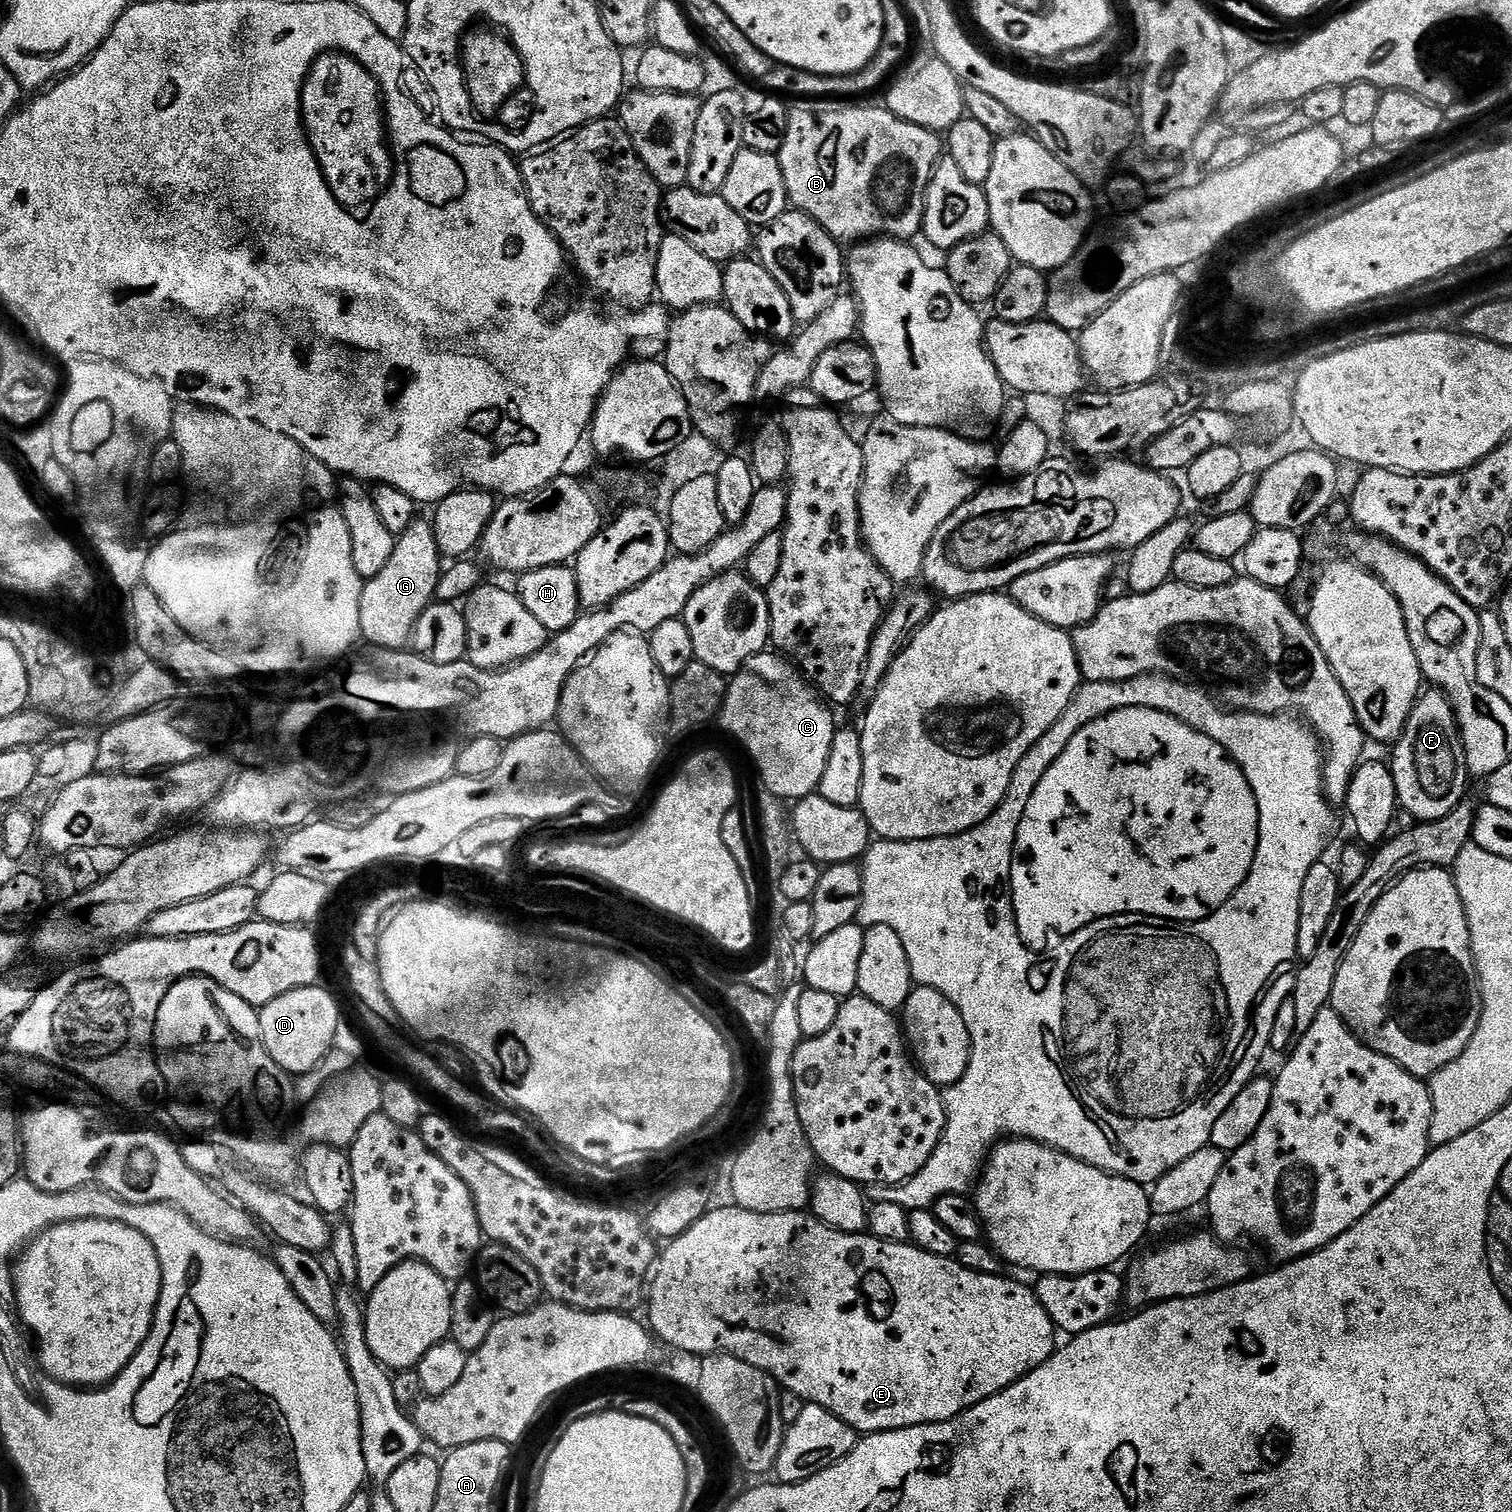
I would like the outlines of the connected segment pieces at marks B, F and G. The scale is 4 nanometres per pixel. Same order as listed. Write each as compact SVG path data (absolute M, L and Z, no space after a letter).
M844 102L841 108L795 108L790 111L790 126L786 130L786 142L782 142L779 150L780 165L782 166L782 178L786 182L786 194L788 203L795 211L804 212L807 216L813 216L837 242L852 240L851 242L863 242L876 237L891 238L894 240L911 241L911 236L919 237L924 227L924 196L928 192L928 184L932 181L932 175L936 165L942 159L942 140L937 133L928 128L914 126L902 118L898 118L887 107L859 108L859 103Z
M1439 690L1425 691L1416 700L1416 705L1412 707L1410 718L1402 730L1400 739L1395 741L1390 759L1392 777L1396 783L1396 799L1399 807L1404 808L1410 815L1416 816L1417 821L1437 820L1450 810L1454 810L1460 805L1460 801L1465 799L1470 783L1466 758L1464 757L1464 743L1460 737L1460 727L1456 724L1456 715L1452 709L1452 704Z
M423 518L412 520L410 526L406 526L406 530L402 530L402 534L396 537L394 554L390 554L382 574L374 574L374 578L364 581L360 603L361 637L365 641L369 640L372 648L407 649L412 642L412 628L418 622L420 615L428 609L428 605L436 600L436 587L440 581L441 571L442 557L431 523Z

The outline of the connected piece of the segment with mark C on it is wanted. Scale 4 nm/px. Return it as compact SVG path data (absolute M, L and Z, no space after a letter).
M772 650L760 652L750 658L731 677L728 691L724 694L724 707L718 717L742 743L760 767L763 787L781 801L795 802L813 795L826 774L826 758L830 758L830 742L838 731L838 723L832 717L833 709L814 691L807 679L783 655Z

